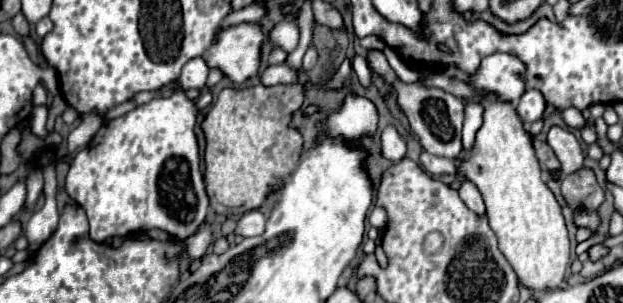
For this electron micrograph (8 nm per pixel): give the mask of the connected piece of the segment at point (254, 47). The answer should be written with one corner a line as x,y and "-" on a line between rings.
243,22
243,24
237,24
237,26
229,26
229,28
219,28
217,30
217,42
203,54
203,60
209,68
217,68
229,80
233,80
237,84
243,84
245,80
259,74
261,46
263,46
265,38
267,38
267,34
263,32
261,24

